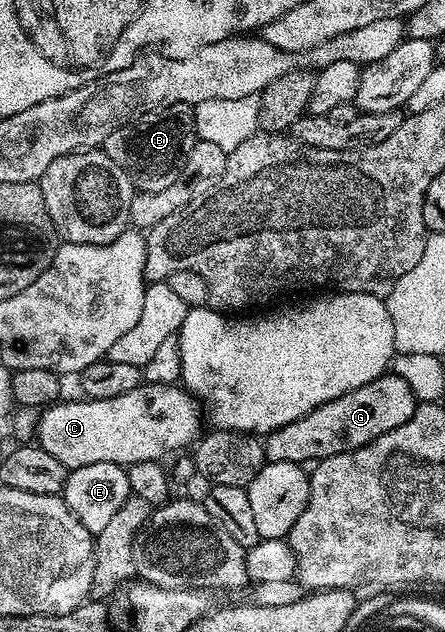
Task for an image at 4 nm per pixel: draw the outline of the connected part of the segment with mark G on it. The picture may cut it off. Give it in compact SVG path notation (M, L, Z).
M386 373L375 381L343 393L343 397L327 401L311 409L311 413L268 432L263 439L266 460L270 463L309 465L344 451L354 451L375 441L383 433L403 425L403 421L407 421L415 413L418 402L411 391L411 385L403 377Z

